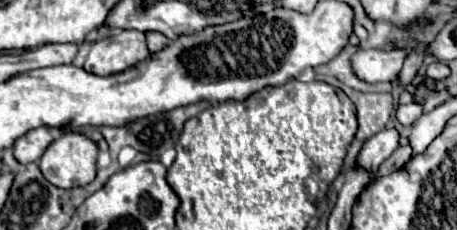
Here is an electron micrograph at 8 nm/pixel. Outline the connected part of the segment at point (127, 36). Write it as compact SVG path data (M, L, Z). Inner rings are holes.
M119 30L91 46L83 68L97 76L109 76L113 72L125 72L125 68L133 68L133 64L145 58L149 58L145 34L137 30Z

